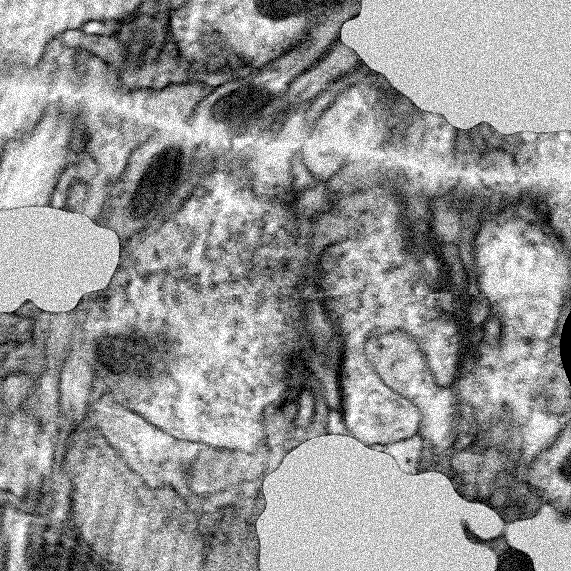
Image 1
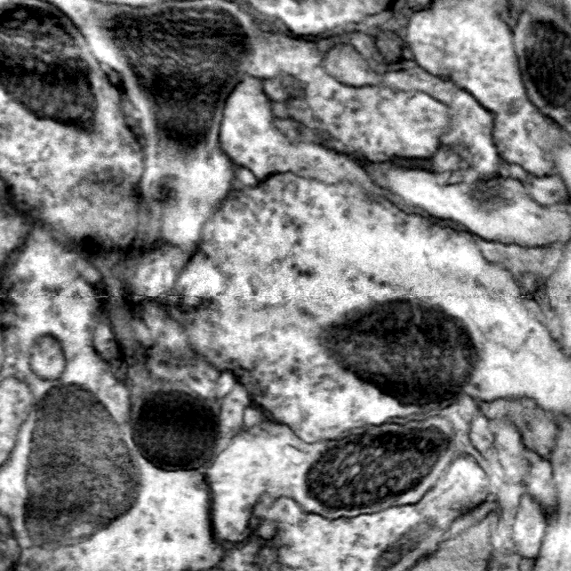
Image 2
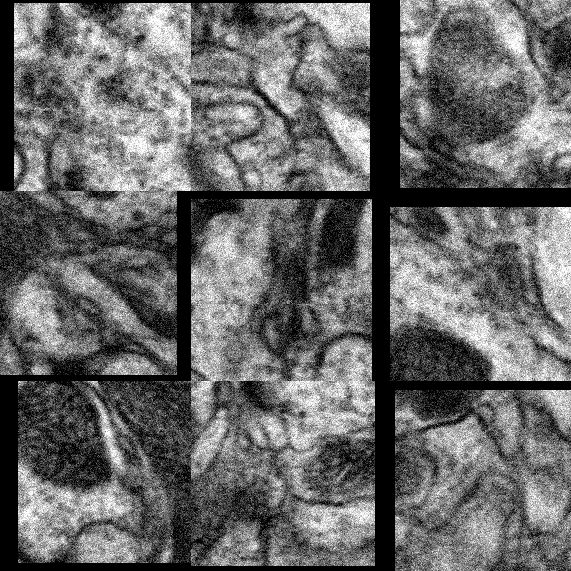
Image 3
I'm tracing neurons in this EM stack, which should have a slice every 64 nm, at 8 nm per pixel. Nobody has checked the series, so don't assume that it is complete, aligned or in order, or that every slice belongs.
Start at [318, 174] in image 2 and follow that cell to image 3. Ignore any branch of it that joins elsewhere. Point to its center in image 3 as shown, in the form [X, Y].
[41, 324]

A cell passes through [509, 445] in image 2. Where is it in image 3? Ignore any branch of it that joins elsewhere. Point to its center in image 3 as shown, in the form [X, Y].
[508, 424]

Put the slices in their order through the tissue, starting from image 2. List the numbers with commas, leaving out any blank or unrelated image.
2, 3, 1

